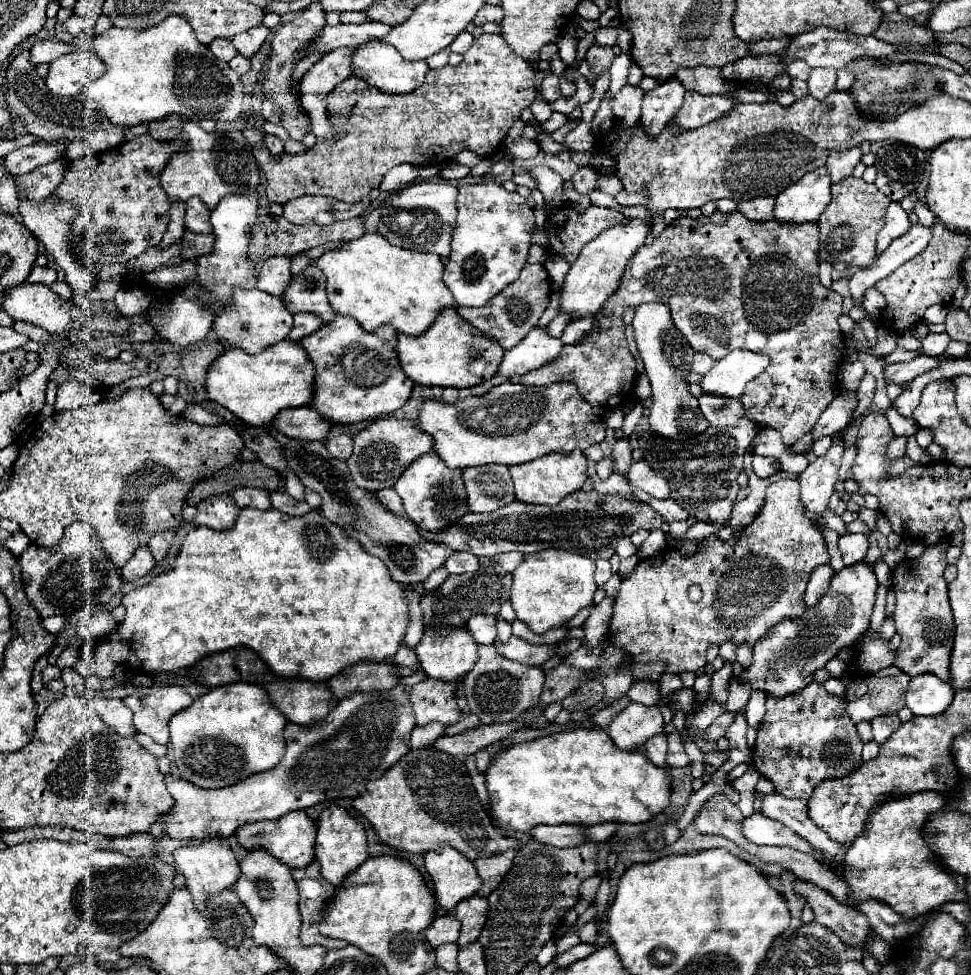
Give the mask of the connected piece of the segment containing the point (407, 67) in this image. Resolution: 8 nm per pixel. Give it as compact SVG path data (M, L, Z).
M370 41L366 45L360 45L354 57L354 75L384 93L412 93L424 83L428 71L430 67L426 61L404 61L404 57L400 57L400 53L392 49L392 45L384 45L382 41Z

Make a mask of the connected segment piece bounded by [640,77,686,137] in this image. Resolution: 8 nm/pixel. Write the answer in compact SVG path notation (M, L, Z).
M674 77L644 95L640 125L646 129L648 135L656 137L666 127L668 117L672 117L672 113L680 109L680 101L684 99L684 93L686 89L682 81Z

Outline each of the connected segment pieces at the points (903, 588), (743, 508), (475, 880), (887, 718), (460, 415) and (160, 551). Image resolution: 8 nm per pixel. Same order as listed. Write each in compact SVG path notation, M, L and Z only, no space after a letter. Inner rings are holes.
M944 539L936 545L926 545L924 553L916 559L904 559L892 571L892 591L896 595L894 623L896 633L902 637L894 665L906 675L914 677L920 673L932 673L942 681L948 681L948 661L952 653L954 621L942 577L946 569L946 549L950 543Z
M748 449L746 455L744 455L744 471L746 471L746 475L750 477L750 492L744 501L740 501L740 503L734 505L734 515L732 515L730 527L746 527L746 525L752 523L752 519L754 519L754 517L758 515L758 511L762 509L764 503L764 490L768 485L780 479L789 478L796 480L799 477L797 474L781 471L766 479L758 479L758 477L754 475L754 471L752 471L752 465L750 465L752 455L754 455L752 449Z
M442 845L438 851L426 853L424 865L434 883L434 897L446 911L452 911L482 885L474 863L454 847Z
M880 715L880 717L872 719L870 723L874 729L874 741L880 745L900 727L900 719L896 715Z
M502 383L494 387L484 397L466 397L462 401L454 403L436 403L436 401L424 401L420 411L420 429L430 433L434 437L434 451L444 459L444 463L452 469L466 469L466 467L478 467L478 465L520 465L534 461L538 457L544 457L548 453L572 453L574 449L588 449L594 443L602 443L606 437L606 425L602 417L598 419L592 411L592 405L588 405L580 393L576 393L574 385L550 385L550 389L536 389L526 387L522 383ZM484 407L484 429L472 429L472 417L474 411Z
M172 531L158 533L158 535L154 535L154 537L150 539L148 549L152 551L156 563L160 563L160 561L168 555L168 549L170 549L170 545L172 545L172 539L174 539L174 533L172 533Z

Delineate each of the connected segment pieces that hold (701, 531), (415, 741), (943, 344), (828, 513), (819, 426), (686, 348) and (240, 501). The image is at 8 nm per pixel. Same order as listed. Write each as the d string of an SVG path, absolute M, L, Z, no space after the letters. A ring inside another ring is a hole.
M694 523L690 529L688 529L688 533L682 537L682 539L678 539L678 543L682 543L684 539L694 539L694 541L702 541L702 539L706 539L706 537L710 537L714 531L718 531L720 527L716 527L716 525L704 525L704 523Z
M428 723L424 727L414 727L412 737L410 737L410 747L412 749L422 749L422 747L430 747L436 739L440 739L444 735L446 727L440 723Z
M928 333L924 339L922 339L922 351L926 355L932 355L932 357L938 357L946 351L950 343L950 337L946 333Z
M829 507L825 509L822 514L826 525L836 531L839 535L844 535L846 531L846 524L841 517L836 515Z
M844 391L840 393L840 397L836 397L836 401L832 401L828 405L828 409L820 415L818 423L814 425L812 439L820 439L820 437L834 437L838 431L842 431L852 415L852 411L856 409L856 393L852 391Z
M642 303L636 307L636 315L632 321L634 339L638 353L644 361L646 375L652 385L652 407L650 407L650 431L662 439L670 441L686 441L706 431L708 421L700 413L698 399L692 397L686 389L684 377L690 373L694 351L684 339L684 335L676 329L670 307L662 303Z
M236 489L236 493L232 493L236 505L240 509L244 507L254 507L254 509L270 509L270 493L262 491L262 489Z

